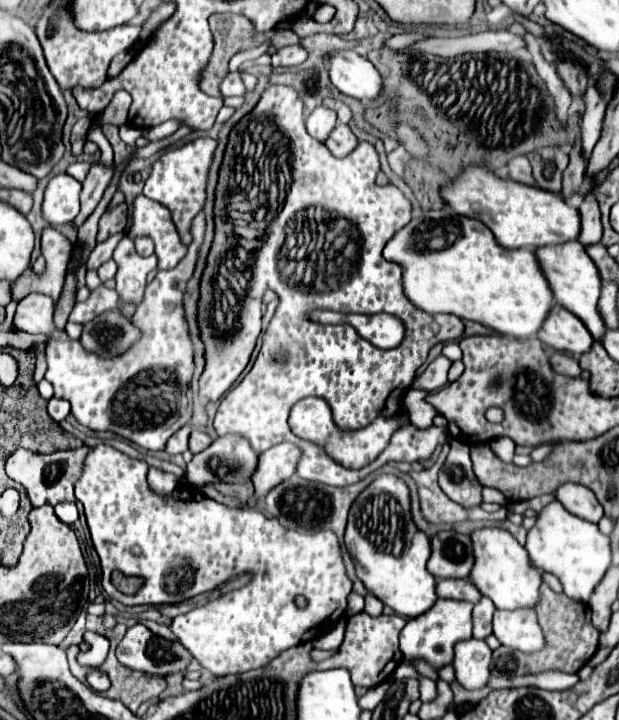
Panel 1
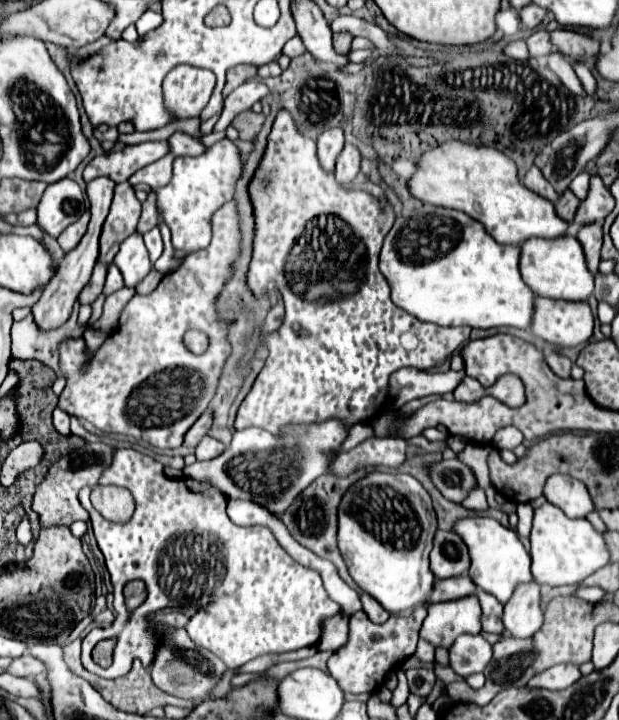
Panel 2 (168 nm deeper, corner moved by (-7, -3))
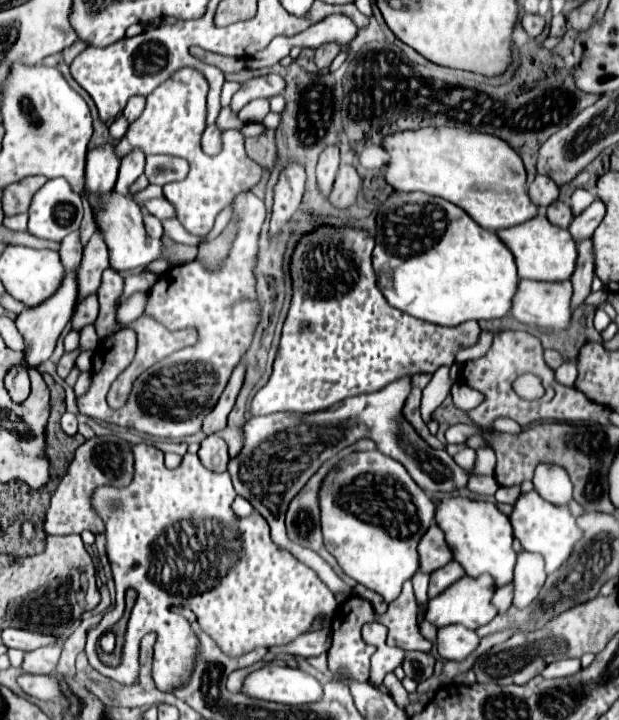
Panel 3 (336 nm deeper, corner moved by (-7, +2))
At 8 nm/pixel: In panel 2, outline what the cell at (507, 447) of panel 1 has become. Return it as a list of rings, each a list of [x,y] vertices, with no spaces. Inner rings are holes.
[[[503,427],[503,429],[499,429],[497,431],[497,435],[493,437],[493,445],[497,447],[497,449],[509,449],[509,451],[513,451],[517,445],[521,445],[523,443],[523,435],[521,435],[521,431],[519,429],[515,429],[515,427]]]

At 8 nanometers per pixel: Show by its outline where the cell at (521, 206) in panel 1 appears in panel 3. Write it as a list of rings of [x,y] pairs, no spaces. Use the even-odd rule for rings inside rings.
[[[427,126],[419,130],[405,130],[387,134],[383,138],[383,148],[389,154],[385,180],[389,186],[401,192],[425,192],[431,196],[441,196],[451,204],[463,208],[481,228],[485,230],[501,230],[521,222],[527,222],[537,214],[537,206],[527,196],[525,184],[525,168],[515,150],[501,140],[493,138],[493,134],[473,134],[467,130],[447,128],[447,126]]]

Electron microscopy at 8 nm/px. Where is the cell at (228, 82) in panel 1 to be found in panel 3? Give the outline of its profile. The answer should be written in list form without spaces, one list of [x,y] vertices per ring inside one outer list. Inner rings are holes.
[[[267,74],[267,76],[251,78],[233,96],[231,108],[237,114],[251,100],[257,100],[257,98],[273,98],[277,94],[283,94],[283,90],[285,90],[285,80],[279,74]]]

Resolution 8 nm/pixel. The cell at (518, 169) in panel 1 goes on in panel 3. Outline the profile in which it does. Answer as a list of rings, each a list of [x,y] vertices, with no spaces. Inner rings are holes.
[[[537,174],[537,178],[529,186],[529,198],[539,208],[547,208],[551,202],[555,202],[559,198],[559,186],[549,176]]]

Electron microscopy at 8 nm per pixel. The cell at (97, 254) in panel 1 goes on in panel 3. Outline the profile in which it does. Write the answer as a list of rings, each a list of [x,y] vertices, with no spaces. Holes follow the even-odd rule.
[[[89,296],[87,300],[79,302],[77,308],[75,308],[75,314],[71,318],[71,324],[75,330],[81,330],[89,324],[95,322],[97,318],[97,312],[99,312],[99,304],[97,304],[97,296]]]

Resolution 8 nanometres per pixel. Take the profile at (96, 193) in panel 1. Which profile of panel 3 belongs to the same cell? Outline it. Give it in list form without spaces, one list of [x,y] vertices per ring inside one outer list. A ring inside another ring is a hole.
[[[73,232],[69,236],[65,236],[65,240],[61,242],[61,262],[65,266],[65,272],[75,272],[81,264],[81,254],[83,254],[83,246],[79,242],[79,232]]]

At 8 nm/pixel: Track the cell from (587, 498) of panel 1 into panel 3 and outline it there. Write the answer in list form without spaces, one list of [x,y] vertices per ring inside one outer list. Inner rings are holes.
[[[541,464],[533,474],[533,486],[543,500],[551,504],[567,504],[573,498],[573,484],[569,474],[555,464]]]

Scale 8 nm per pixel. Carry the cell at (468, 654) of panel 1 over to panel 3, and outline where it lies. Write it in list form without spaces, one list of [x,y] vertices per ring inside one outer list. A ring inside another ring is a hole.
[[[465,626],[437,628],[437,652],[445,660],[463,660],[479,646],[479,636]]]

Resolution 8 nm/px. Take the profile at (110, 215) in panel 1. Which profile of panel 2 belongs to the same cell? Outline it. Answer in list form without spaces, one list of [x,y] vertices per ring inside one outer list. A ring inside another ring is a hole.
[[[127,181],[119,183],[115,187],[111,211],[109,211],[105,225],[103,225],[101,243],[99,243],[99,247],[101,247],[99,261],[105,261],[105,263],[113,261],[123,239],[135,233],[139,215],[141,215],[141,203],[137,201],[133,187]]]

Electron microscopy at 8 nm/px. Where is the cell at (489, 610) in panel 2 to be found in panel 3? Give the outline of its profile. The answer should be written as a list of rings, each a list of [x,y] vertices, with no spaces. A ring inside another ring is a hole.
[[[509,582],[501,588],[497,588],[497,592],[493,596],[493,604],[499,608],[499,614],[503,614],[505,610],[509,610],[511,602],[513,602],[513,584]]]

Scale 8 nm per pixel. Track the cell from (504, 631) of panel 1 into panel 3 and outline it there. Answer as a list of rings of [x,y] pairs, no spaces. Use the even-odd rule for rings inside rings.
[[[521,552],[517,556],[517,566],[515,566],[513,604],[517,608],[527,608],[533,602],[533,598],[537,598],[543,582],[545,582],[545,568],[541,554]]]

